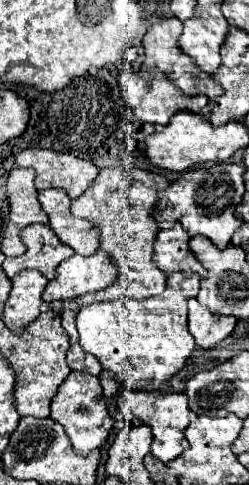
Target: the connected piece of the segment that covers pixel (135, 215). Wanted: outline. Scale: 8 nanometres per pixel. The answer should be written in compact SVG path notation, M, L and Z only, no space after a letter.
M114 166L100 170L94 184L80 198L72 202L70 212L74 216L86 218L100 228L102 232L100 248L106 250L112 256L114 264L118 266L118 278L114 280L114 284L102 292L78 296L76 300L80 304L86 306L92 302L116 300L116 298L142 300L164 292L166 274L158 266L154 266L152 254L154 254L154 238L158 234L158 222L154 218L158 190L162 190L168 184L170 184L168 178L158 172L150 172L144 168Z

